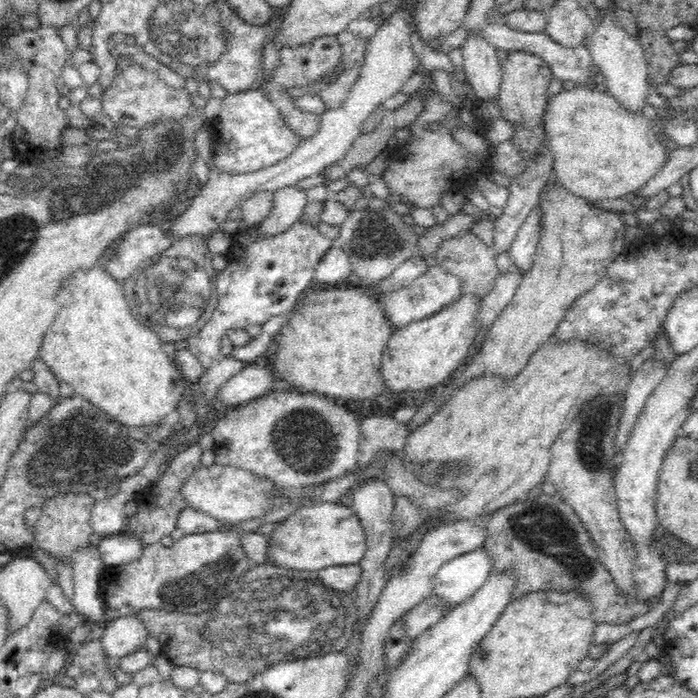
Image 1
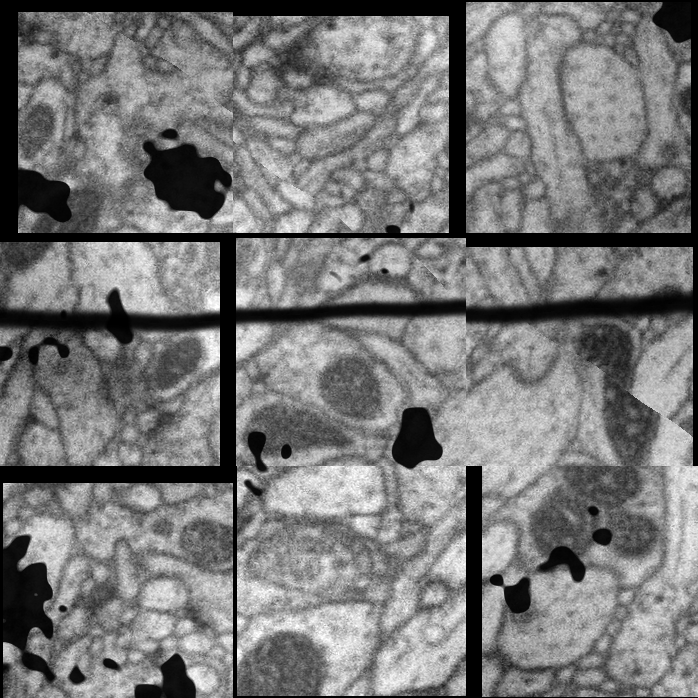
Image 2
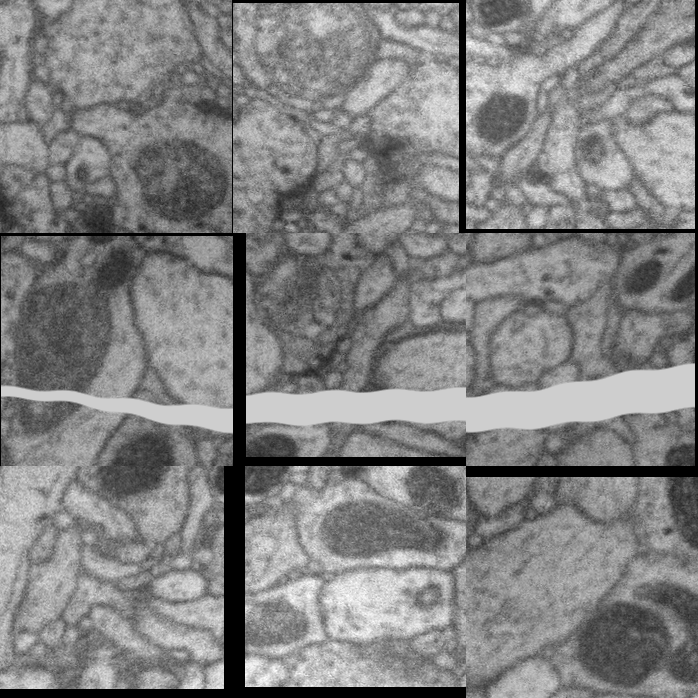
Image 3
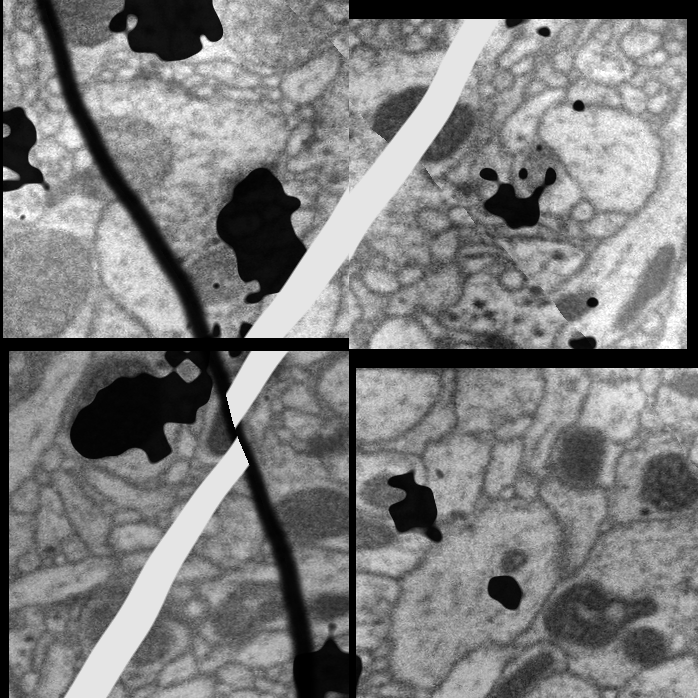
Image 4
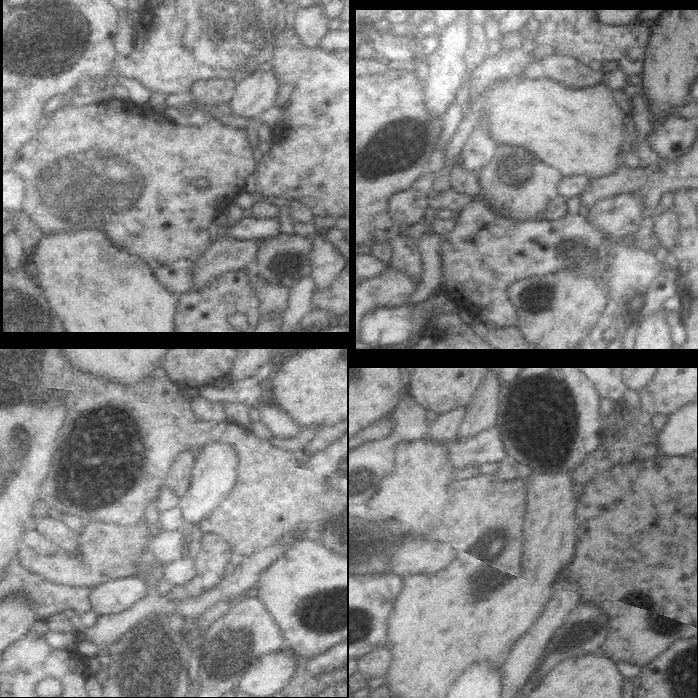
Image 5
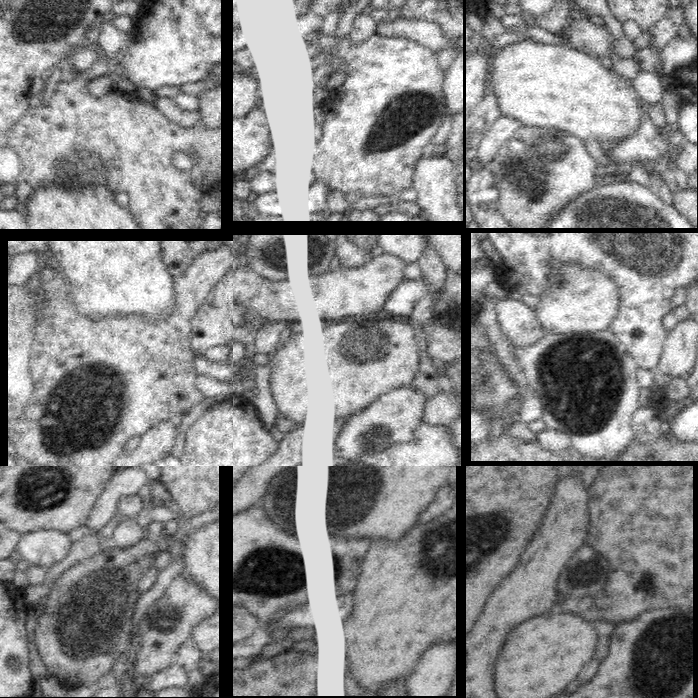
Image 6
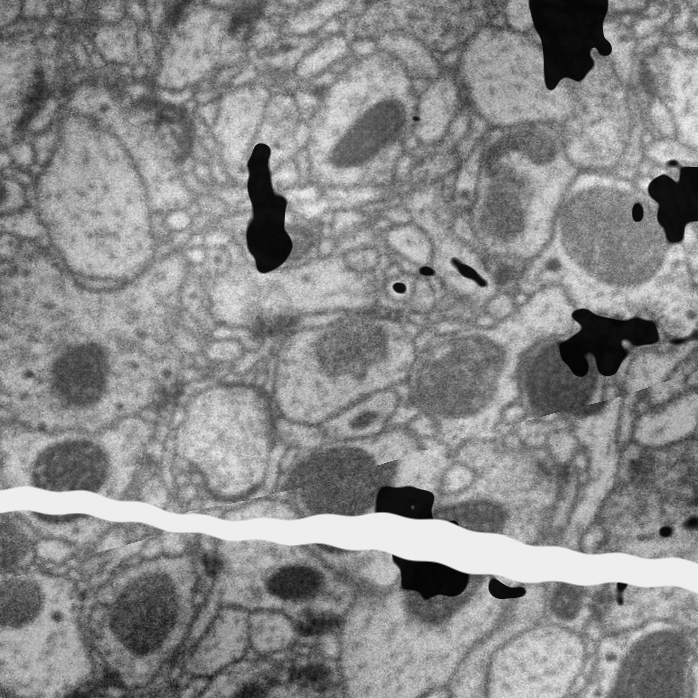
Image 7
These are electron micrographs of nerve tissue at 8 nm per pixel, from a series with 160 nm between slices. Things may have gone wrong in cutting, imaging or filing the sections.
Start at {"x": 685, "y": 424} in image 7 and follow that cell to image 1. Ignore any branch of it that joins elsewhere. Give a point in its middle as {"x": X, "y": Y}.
{"x": 688, "y": 320}

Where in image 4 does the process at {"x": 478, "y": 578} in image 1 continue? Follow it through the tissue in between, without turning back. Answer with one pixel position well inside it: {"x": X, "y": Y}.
{"x": 463, "y": 696}

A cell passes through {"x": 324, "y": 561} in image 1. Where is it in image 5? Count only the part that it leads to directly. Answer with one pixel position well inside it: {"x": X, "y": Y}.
{"x": 320, "y": 599}

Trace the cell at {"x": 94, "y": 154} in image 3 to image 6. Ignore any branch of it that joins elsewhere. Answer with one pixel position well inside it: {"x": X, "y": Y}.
{"x": 5, "y": 167}

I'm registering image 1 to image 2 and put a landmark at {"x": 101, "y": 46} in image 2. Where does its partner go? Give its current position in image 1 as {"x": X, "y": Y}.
{"x": 24, "y": 81}

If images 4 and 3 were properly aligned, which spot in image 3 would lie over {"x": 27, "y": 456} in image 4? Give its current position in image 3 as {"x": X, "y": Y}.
{"x": 47, "y": 500}

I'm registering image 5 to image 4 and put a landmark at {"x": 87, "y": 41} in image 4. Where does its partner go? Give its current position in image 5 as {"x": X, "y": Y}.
{"x": 43, "y": 72}

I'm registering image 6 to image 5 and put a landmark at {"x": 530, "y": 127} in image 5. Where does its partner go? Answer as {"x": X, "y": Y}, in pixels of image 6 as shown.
{"x": 563, "y": 100}

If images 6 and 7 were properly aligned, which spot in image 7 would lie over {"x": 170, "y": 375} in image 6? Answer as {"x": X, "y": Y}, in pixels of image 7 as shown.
{"x": 164, "y": 356}

